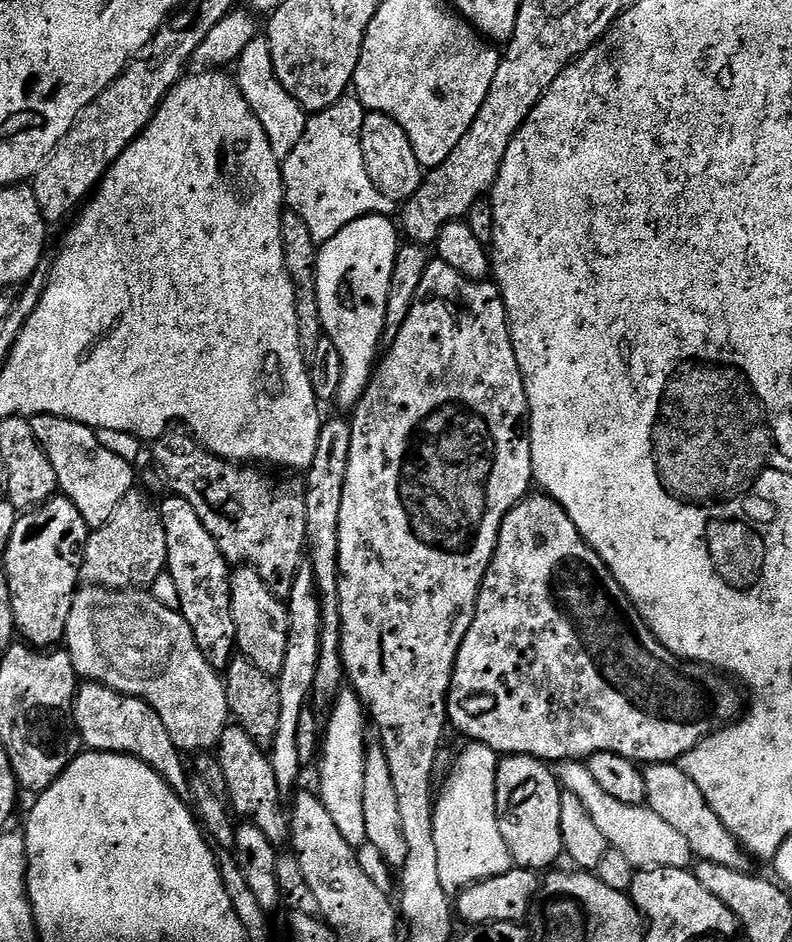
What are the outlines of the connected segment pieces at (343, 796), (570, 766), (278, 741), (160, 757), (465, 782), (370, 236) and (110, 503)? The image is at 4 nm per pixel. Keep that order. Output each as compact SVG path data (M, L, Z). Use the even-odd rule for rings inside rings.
M344 690L337 695L331 705L331 712L328 729L326 726L322 732L322 747L318 755L318 767L320 766L318 795L326 810L330 810L330 818L334 818L334 826L338 826L342 838L346 838L351 848L360 850L366 843L366 822L362 822L366 709L355 692Z
M564 762L555 769L556 778L564 792L575 794L582 801L582 806L592 818L602 836L613 849L616 848L633 864L633 869L647 870L649 868L688 868L693 863L694 857L690 850L690 842L666 822L666 818L658 818L654 810L638 804L618 802L618 798L610 798L594 774L590 774L587 763Z
M305 562L298 570L286 603L290 634L286 638L286 663L282 666L282 674L276 677L278 694L282 698L282 718L278 718L278 734L270 745L270 759L274 766L274 778L278 778L278 790L281 794L292 794L297 791L296 783L299 782L302 773L298 756L298 718L310 704L322 638L322 606L319 596L316 595L316 582L311 564Z
M84 682L77 687L74 702L74 722L80 731L85 749L93 752L117 752L119 756L132 756L150 766L174 790L177 796L192 796L193 781L190 772L184 769L185 757L174 746L162 718L139 696L127 696L107 688L105 684Z
M469 741L457 758L442 794L437 797L434 816L434 842L437 843L437 867L442 888L449 896L457 895L469 885L506 873L514 865L497 820L497 766L499 753L484 743Z
M363 216L350 226L338 230L334 238L319 245L316 257L316 289L318 306L322 314L324 335L334 342L334 347L342 357L342 386L338 386L335 398L337 405L348 410L355 409L357 402L372 381L372 373L382 352L384 323L386 322L386 298L390 294L390 274L394 274L394 258L398 247L398 228L387 216Z
M34 416L31 422L34 438L38 438L46 458L50 458L50 466L54 466L59 491L74 502L74 506L78 506L78 514L82 514L89 530L106 526L106 522L110 522L110 514L118 510L118 502L133 491L135 480L137 483L138 474L136 478L132 469L135 467L129 461L118 458L118 454L106 450L97 429L61 416Z

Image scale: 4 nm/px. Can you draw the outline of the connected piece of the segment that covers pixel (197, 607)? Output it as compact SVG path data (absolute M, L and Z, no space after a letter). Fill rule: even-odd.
M168 494L164 501L159 501L158 507L166 530L166 570L170 578L174 578L174 586L178 590L180 613L194 634L194 642L198 642L198 650L202 650L202 658L206 658L212 668L226 670L238 652L234 614L230 610L232 577L229 562L186 498Z

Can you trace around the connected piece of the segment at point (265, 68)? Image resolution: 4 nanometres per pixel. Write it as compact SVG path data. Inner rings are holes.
M259 36L250 42L239 59L236 61L236 81L242 90L243 97L249 102L255 116L266 130L270 140L271 149L276 157L283 160L288 157L290 151L298 146L299 139L305 133L309 115L304 111L300 103L290 97L286 88L279 82L274 73L273 58L270 55L270 46L267 37Z

